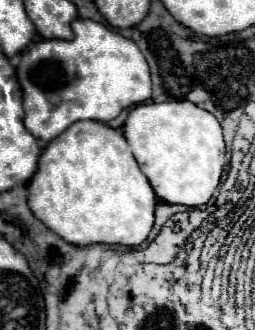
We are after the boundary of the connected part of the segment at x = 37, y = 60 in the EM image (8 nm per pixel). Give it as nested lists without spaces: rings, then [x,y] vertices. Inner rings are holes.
[[[76,19],[72,31],[72,41],[50,39],[34,43],[16,69],[24,93],[24,125],[42,141],[52,141],[80,119],[108,123],[122,109],[144,103],[152,95],[148,63],[134,41],[90,19]],[[70,77],[78,81],[68,81]]]

